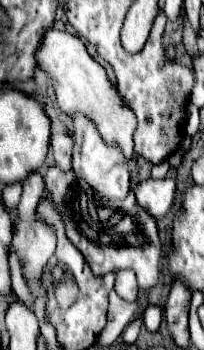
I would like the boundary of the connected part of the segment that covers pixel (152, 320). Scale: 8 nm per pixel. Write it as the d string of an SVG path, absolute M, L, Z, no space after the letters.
M148 305L146 311L144 311L144 325L146 325L146 329L148 331L158 331L158 327L162 323L162 317L164 317L164 313L162 313L160 307Z

